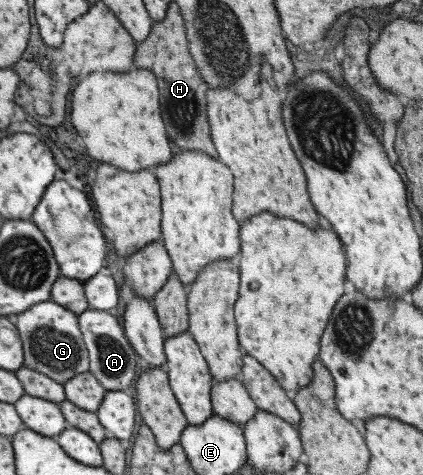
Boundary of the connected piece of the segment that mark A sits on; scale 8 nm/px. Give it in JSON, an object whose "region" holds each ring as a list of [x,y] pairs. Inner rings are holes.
{"region":[[[87,309],[76,315],[89,358],[89,372],[106,391],[123,391],[135,376],[135,351],[125,338],[117,318],[107,312]]]}

